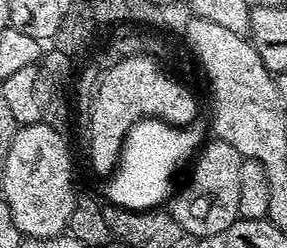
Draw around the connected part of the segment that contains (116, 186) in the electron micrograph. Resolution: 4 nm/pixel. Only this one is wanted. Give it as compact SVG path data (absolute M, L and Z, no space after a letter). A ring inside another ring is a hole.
M155 118L139 121L126 134L118 167L108 177L107 200L114 206L130 210L160 207L172 193L171 186L177 170L184 165L185 168L198 153L206 141L206 132L208 134L209 124L203 118L195 119L189 126L173 126Z

